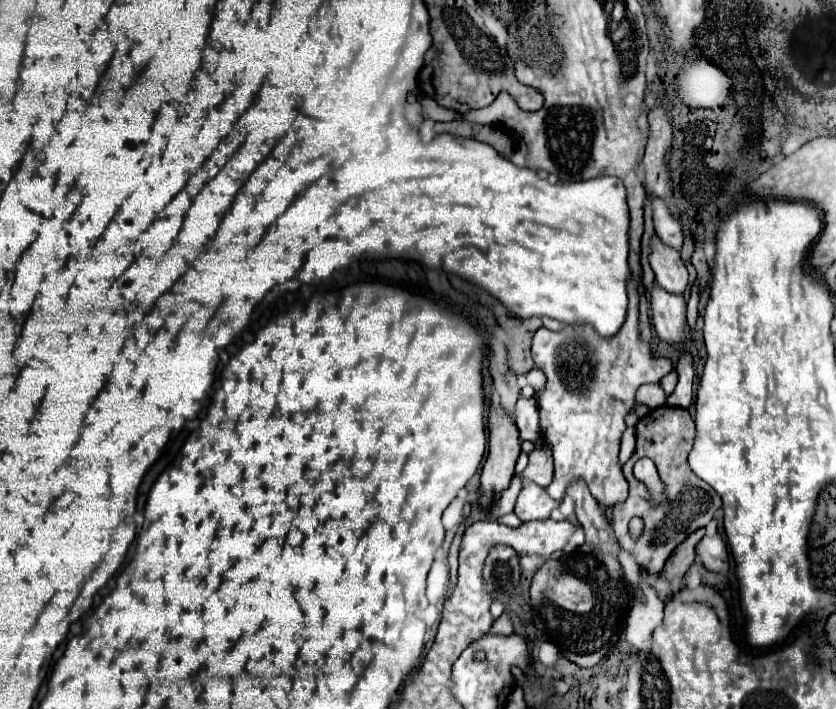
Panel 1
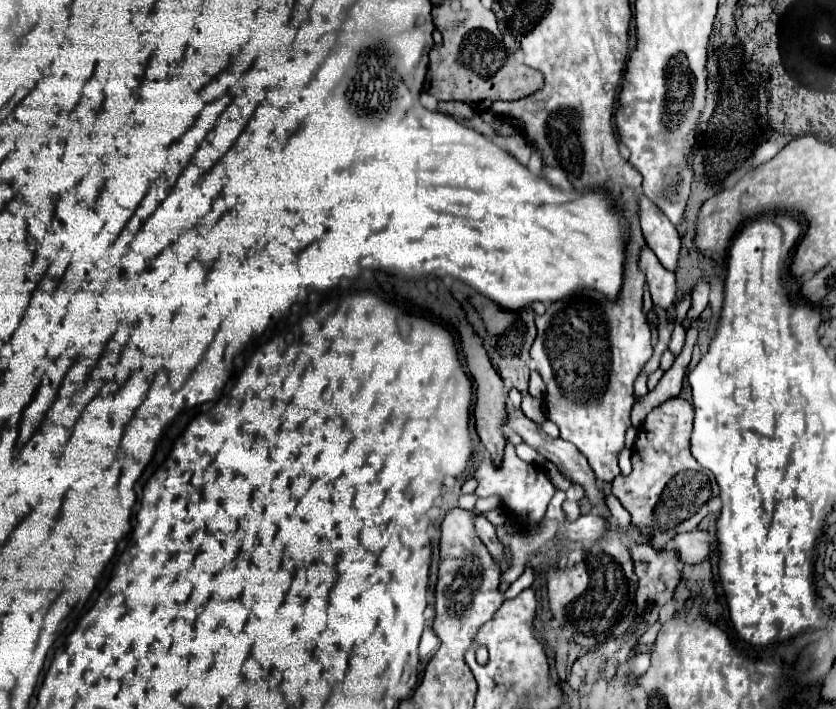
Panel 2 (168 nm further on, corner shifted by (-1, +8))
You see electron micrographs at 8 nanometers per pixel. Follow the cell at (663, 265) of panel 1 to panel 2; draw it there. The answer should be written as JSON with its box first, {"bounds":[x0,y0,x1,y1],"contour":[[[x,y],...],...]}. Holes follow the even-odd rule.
{"bounds":[638,196,680,270],"contour":[[[638,196],[638,216],[646,244],[658,256],[666,270],[676,270],[680,252],[680,234],[676,226],[644,196]]]}

